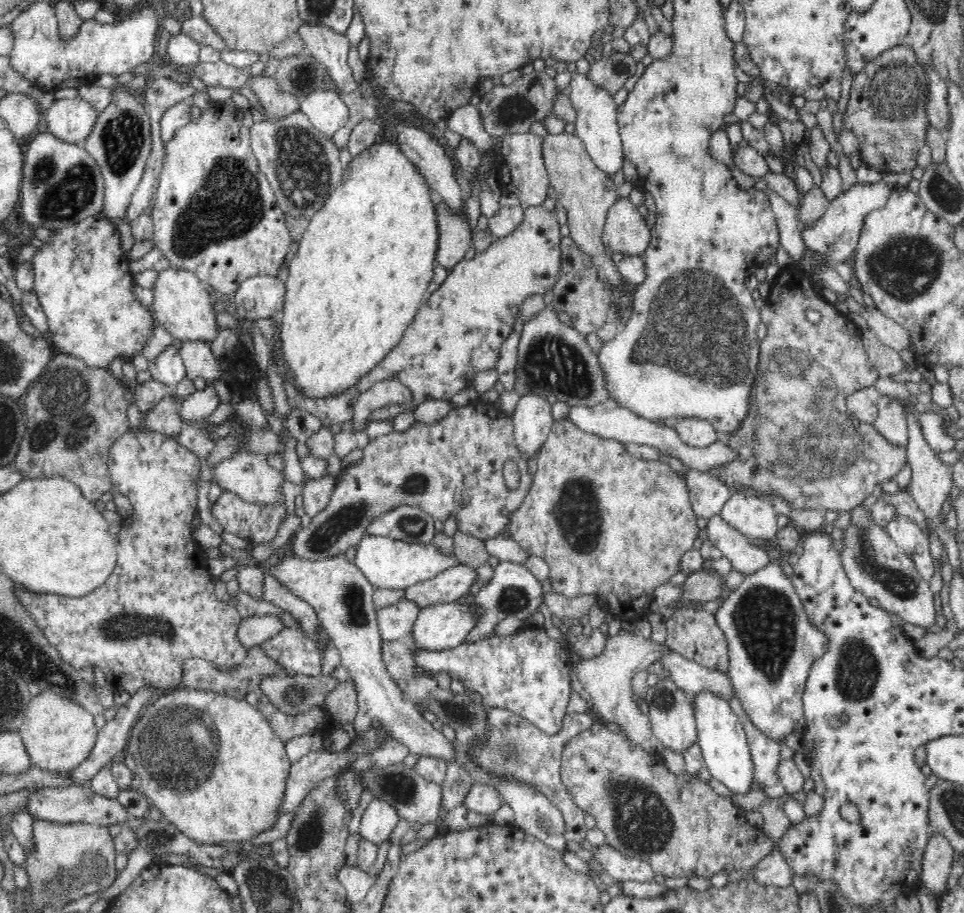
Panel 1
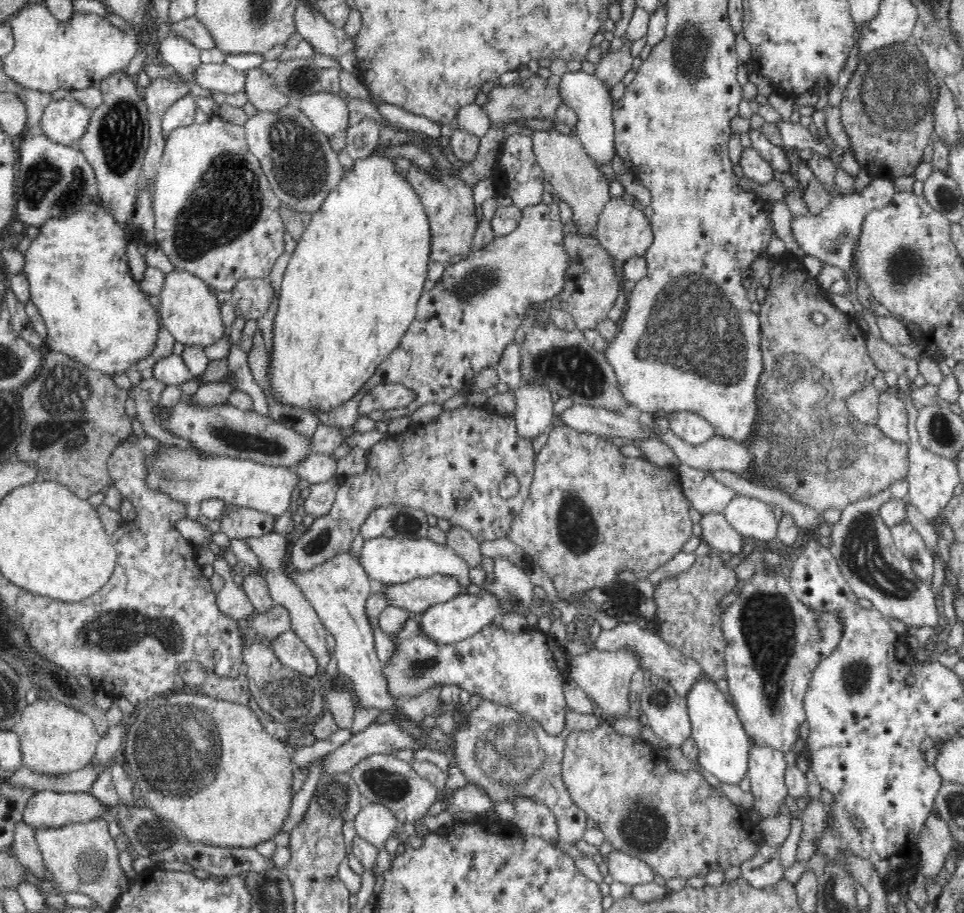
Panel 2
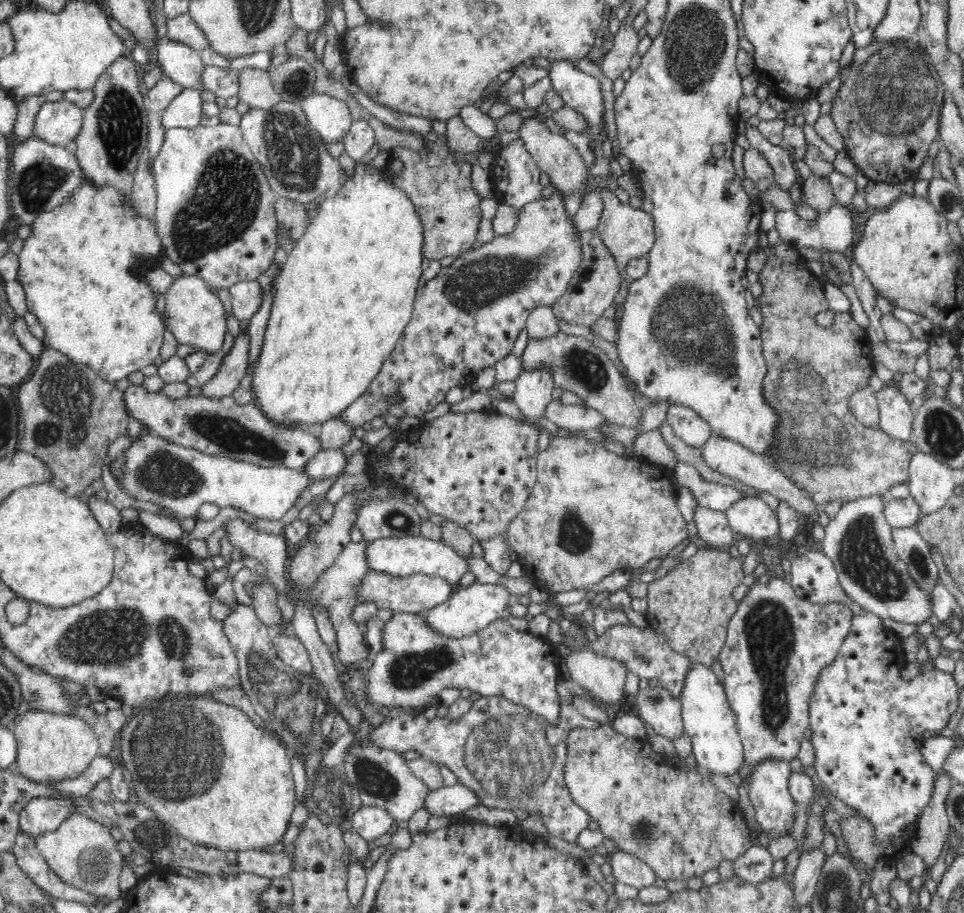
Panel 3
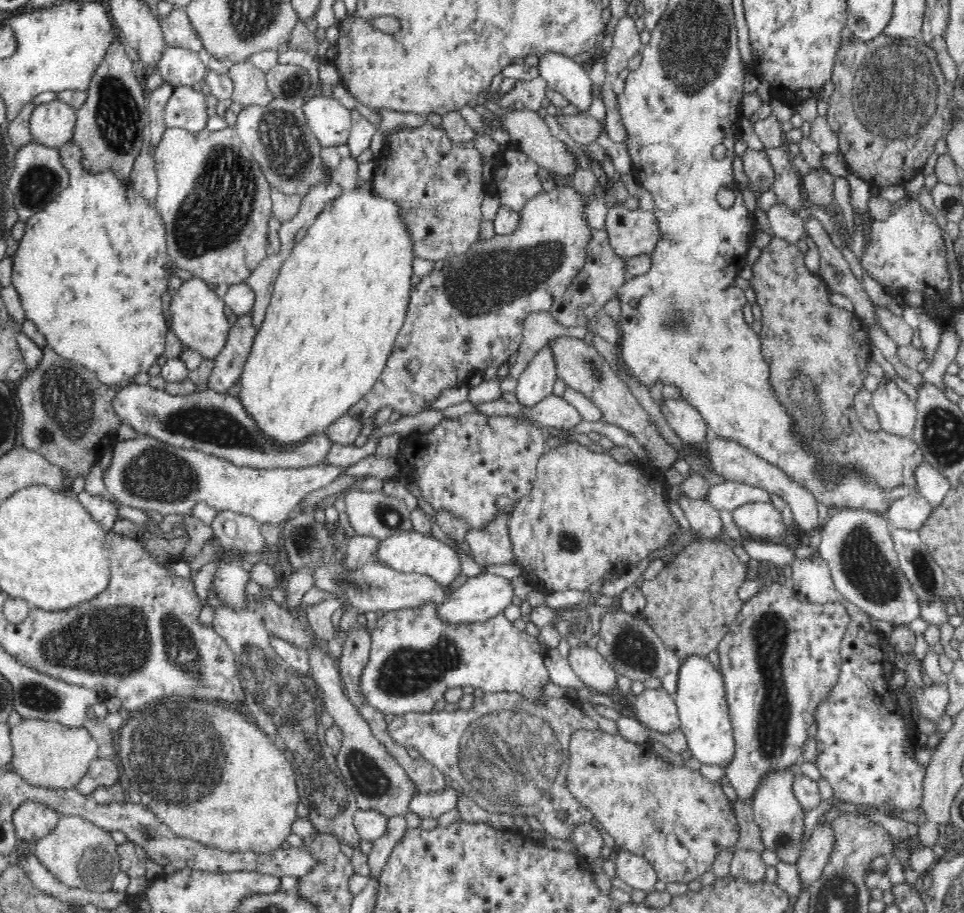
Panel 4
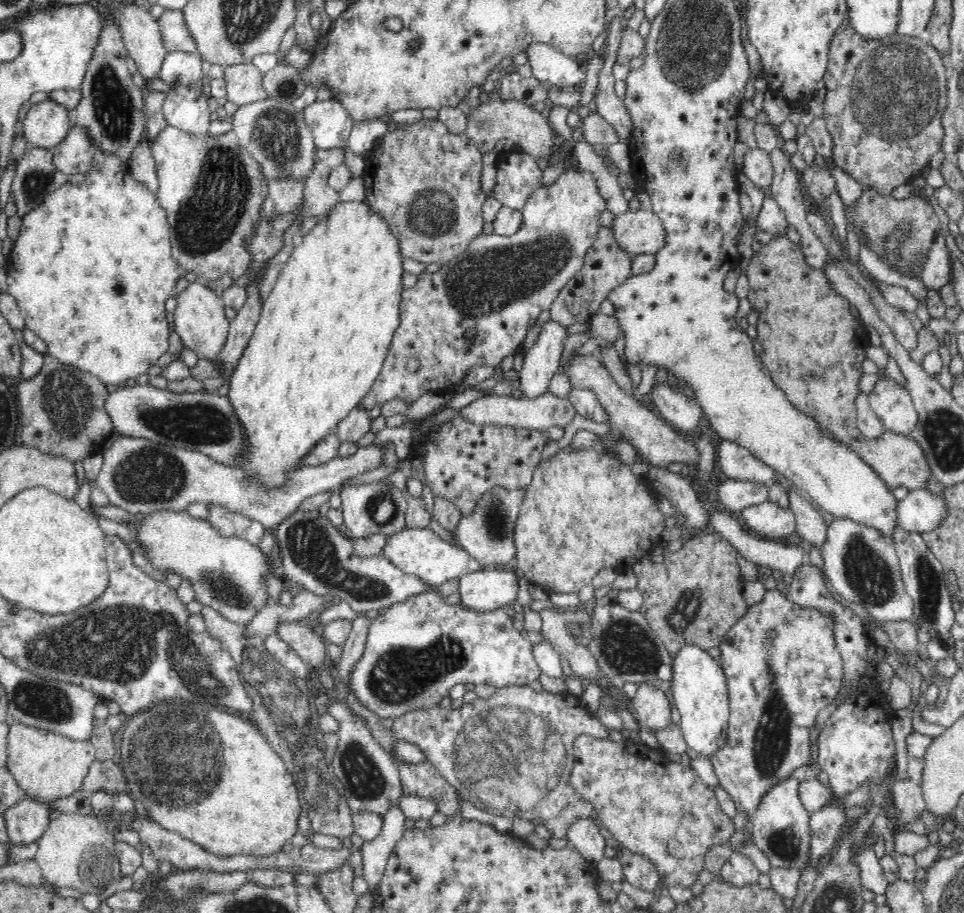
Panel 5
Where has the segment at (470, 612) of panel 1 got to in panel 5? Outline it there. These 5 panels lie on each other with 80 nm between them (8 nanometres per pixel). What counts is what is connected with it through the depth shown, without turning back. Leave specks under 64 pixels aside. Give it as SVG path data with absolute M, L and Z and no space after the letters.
M497 565L482 566L478 572L468 573L460 577L457 591L460 594L461 604L464 604L465 608L476 608L478 612L490 612L490 610L506 609L512 600L516 600L520 573L502 571L496 567Z

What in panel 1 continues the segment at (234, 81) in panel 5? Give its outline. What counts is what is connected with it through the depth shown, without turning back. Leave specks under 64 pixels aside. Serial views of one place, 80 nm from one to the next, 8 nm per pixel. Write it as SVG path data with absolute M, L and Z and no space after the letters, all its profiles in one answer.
M250 76L248 85L256 94L262 108L271 117L282 117L287 113L300 111L301 99L296 95L284 92L278 86L275 77Z

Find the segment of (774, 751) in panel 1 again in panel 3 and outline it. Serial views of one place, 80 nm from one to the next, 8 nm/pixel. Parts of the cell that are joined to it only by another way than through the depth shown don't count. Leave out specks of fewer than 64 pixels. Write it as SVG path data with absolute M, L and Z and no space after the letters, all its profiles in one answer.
M766 759L765 762L754 768L753 775L750 776L748 790L749 798L755 809L755 818L770 841L784 834L790 836L790 828L792 828L792 822L794 822L794 812L802 809L794 802L793 796L790 794L790 776L790 764L784 759Z

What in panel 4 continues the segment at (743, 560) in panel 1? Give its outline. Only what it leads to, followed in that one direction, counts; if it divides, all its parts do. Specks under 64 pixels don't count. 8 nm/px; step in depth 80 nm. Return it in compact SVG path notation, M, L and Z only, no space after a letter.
M682 497L679 500L680 508L688 519L695 537L710 539L714 537L725 538L722 529L722 520L718 511L706 500L690 500Z

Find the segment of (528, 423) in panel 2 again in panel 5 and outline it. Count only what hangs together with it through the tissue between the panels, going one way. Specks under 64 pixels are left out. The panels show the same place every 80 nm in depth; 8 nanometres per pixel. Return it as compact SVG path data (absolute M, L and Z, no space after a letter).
M551 318L542 324L536 344L526 351L519 372L520 390L526 398L549 392L549 384L560 366L560 356L568 336L563 324Z

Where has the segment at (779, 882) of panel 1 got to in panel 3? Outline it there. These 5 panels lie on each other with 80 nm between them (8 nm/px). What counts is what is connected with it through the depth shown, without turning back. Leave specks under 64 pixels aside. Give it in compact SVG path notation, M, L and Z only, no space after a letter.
M752 845L733 861L734 874L750 884L767 881L774 870L774 858L768 847Z

